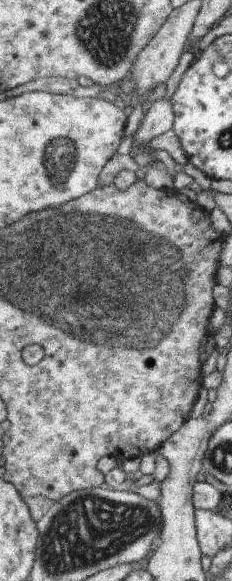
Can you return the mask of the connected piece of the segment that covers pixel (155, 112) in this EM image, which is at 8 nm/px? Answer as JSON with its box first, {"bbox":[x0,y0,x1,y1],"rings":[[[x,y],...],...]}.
{"bbox":[130,96,176,156],"rings":[[[173,96],[171,100],[165,98],[156,100],[151,104],[139,130],[134,136],[133,147],[130,156],[145,154],[147,148],[151,148],[153,140],[161,134],[169,132],[175,126],[176,112],[174,111]]]}

